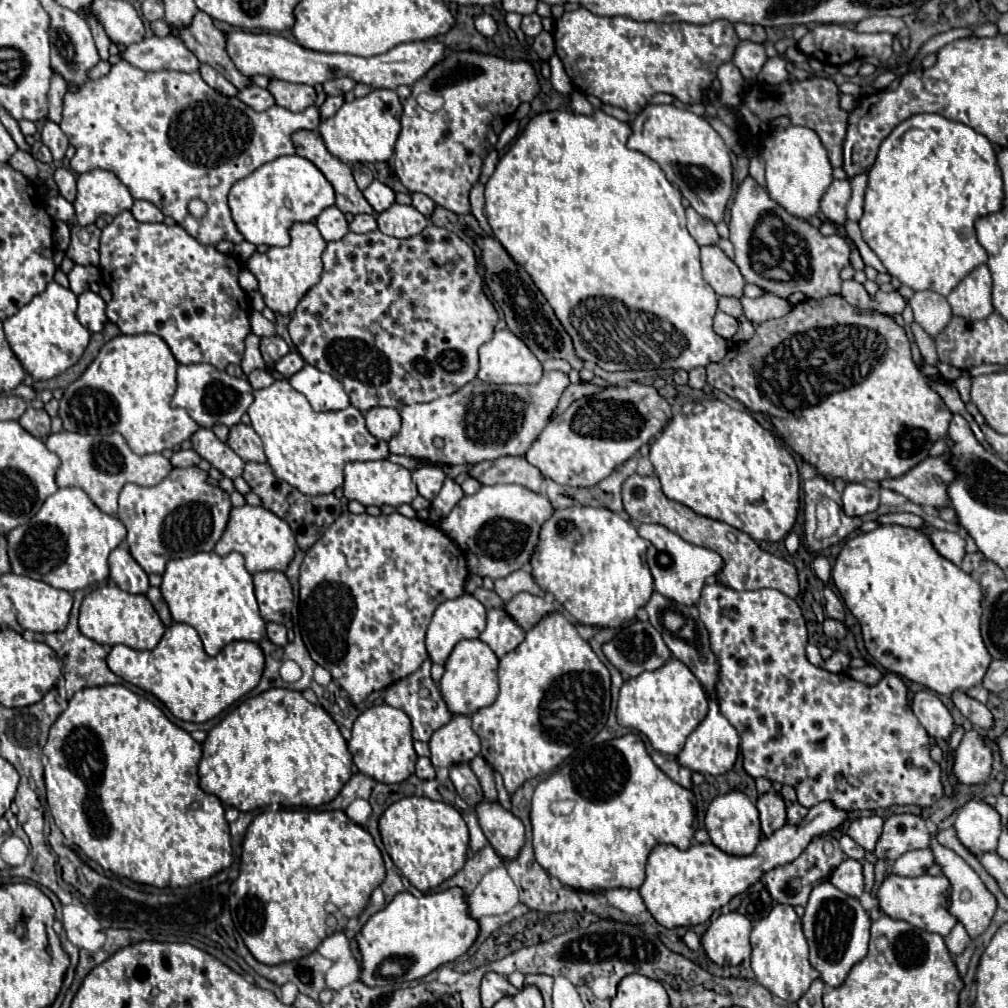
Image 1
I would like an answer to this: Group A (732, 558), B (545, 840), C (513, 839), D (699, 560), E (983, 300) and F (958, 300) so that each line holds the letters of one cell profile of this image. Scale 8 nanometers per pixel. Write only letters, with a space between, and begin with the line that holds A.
A
B
C
D
E F

